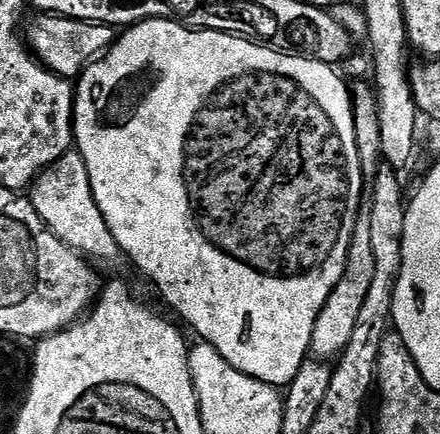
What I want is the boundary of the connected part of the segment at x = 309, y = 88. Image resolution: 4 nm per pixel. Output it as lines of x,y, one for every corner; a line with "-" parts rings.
172,17
146,18
144,22
135,22
118,37
117,41
101,55
97,61
88,66
75,82
75,101
73,103
73,137
75,148
83,156
87,164
87,172
91,176
91,192
95,196
95,204
99,204
99,212
103,212
103,220
107,220
107,228
111,228
111,236
115,236
118,251
126,254
151,281
157,285
157,290
169,301
171,309
185,317
184,325
194,330
200,341
214,346
239,372
251,376
260,382
268,382
271,386
278,388
288,387
291,380
295,380
295,372
305,363
310,353
309,345
315,332
315,320
327,304
327,296
339,284
339,276
343,276
343,268
347,268
347,252
351,248
351,240
355,236
357,219
363,214
363,196
361,200
361,189
366,189
367,175
361,170
361,147
357,144
357,129
353,119
353,100
350,87
336,74
334,67
328,62
316,62
314,58
302,58
300,54
290,54
274,50
268,44
262,44
257,40
242,38
221,30
192,30
189,26
180,26
172,22

